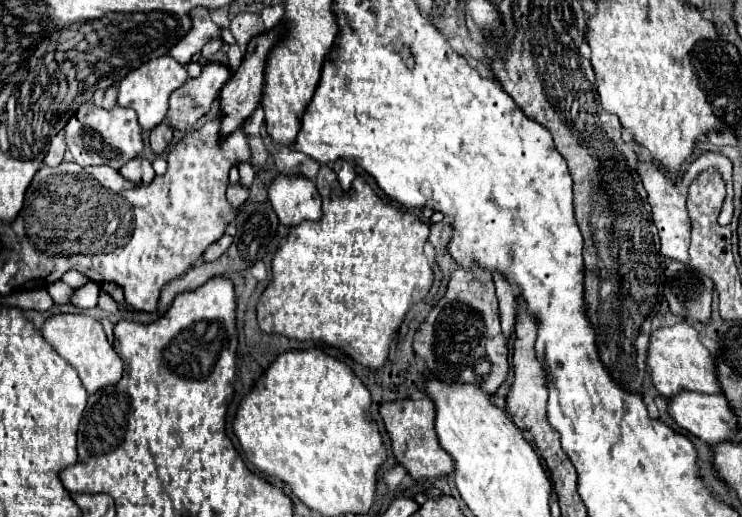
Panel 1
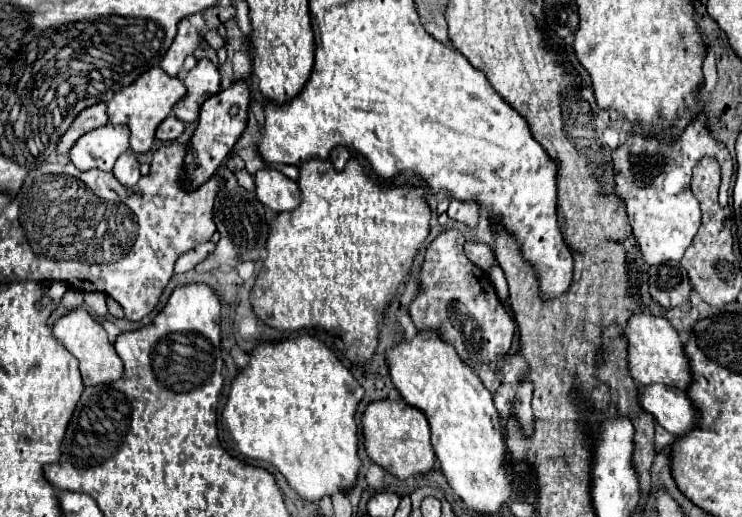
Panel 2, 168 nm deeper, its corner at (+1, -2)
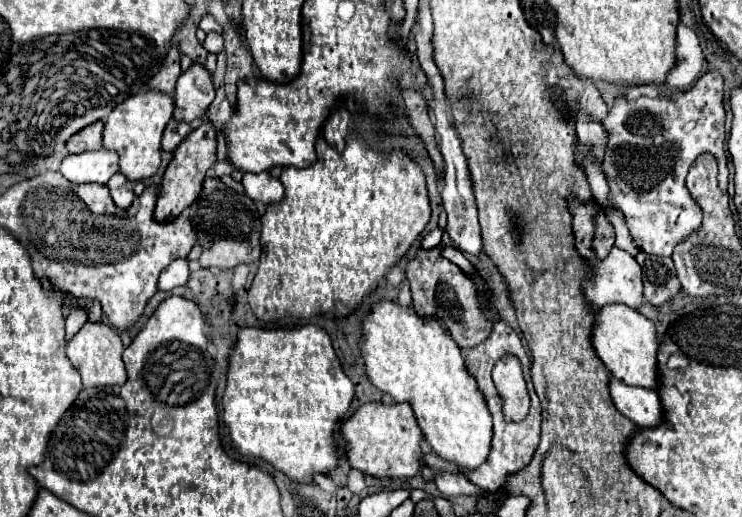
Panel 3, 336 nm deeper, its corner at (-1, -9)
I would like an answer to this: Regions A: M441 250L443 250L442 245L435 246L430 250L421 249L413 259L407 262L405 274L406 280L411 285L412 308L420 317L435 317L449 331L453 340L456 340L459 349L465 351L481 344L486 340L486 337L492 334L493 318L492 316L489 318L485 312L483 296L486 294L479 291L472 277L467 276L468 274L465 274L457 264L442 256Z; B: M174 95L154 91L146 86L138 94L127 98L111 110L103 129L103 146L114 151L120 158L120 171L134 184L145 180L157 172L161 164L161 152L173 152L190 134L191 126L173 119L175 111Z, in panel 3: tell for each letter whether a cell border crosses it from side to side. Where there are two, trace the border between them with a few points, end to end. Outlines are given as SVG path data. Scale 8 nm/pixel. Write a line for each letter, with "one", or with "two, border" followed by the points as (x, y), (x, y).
A: one
B: two, border (172, 119), (162, 131), (162, 149)

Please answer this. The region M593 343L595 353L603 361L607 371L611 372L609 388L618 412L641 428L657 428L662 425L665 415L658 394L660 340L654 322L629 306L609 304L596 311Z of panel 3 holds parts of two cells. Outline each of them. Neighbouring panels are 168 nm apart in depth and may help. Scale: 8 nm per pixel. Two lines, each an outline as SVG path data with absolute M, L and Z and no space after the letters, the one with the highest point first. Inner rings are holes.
M609 304L596 311L593 343L595 353L616 380L620 380L627 386L659 390L660 340L657 337L656 325L652 320L624 304Z
M615 377L609 384L613 404L620 414L641 428L657 428L665 421L664 409L658 391L627 386Z

